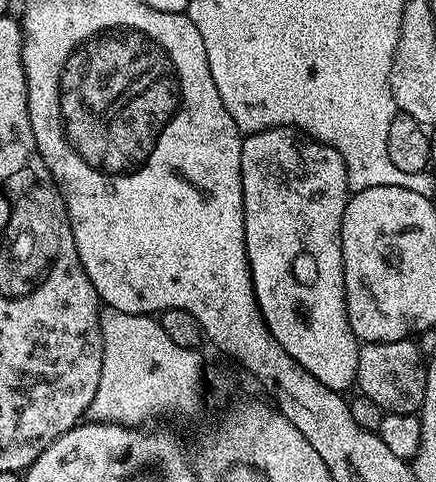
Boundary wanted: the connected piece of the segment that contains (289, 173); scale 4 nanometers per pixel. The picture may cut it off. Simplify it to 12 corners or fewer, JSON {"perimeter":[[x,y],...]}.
{"perimeter":[[242,139],[244,237],[269,334],[356,384],[342,154]]}

